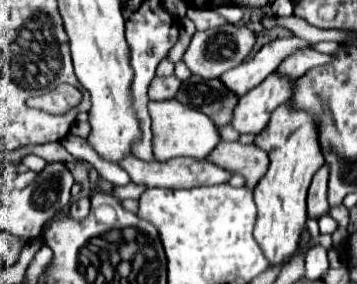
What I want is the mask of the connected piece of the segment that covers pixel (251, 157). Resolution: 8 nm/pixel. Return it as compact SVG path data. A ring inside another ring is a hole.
M220 141L220 145L216 145L206 159L222 169L228 169L230 173L242 175L246 179L244 187L250 191L268 169L268 155L264 151L256 145L242 145L238 141Z

